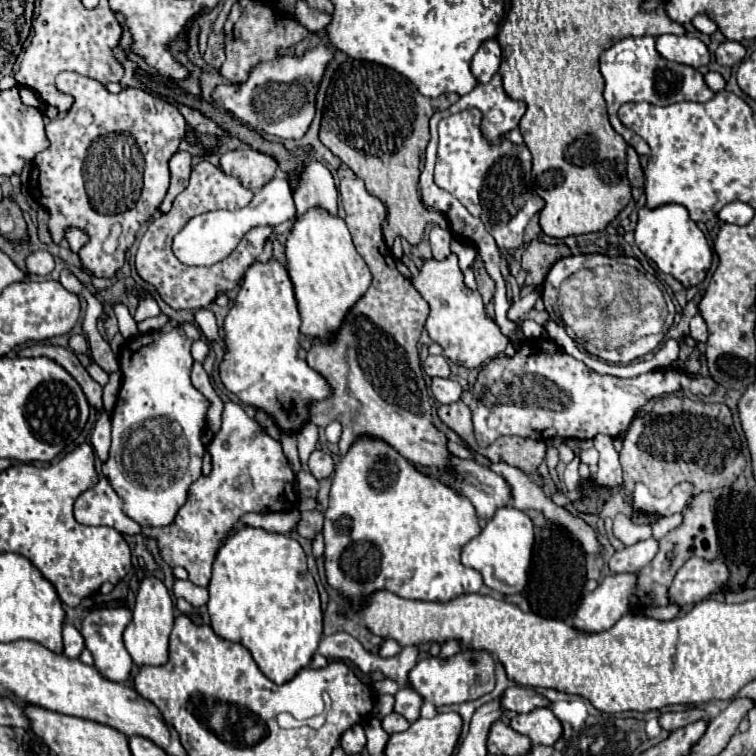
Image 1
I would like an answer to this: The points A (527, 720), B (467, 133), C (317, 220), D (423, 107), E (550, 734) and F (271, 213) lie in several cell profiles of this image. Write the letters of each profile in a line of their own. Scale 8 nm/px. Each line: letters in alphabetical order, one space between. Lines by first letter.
A E
B
C
D
F

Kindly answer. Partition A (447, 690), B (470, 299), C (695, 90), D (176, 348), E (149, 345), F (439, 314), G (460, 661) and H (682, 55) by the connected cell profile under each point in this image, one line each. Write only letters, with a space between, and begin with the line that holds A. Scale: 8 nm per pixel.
A G
B F
C
D E
H

